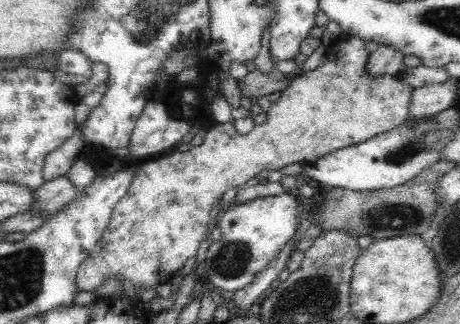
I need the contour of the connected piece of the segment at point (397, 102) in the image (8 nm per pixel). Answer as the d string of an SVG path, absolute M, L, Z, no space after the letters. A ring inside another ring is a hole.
M345 35L340 37L337 41L333 43L333 48L335 48L334 53L327 53L326 59L323 62L323 65L319 66L313 72L308 74L298 75L294 80L290 82L288 87L282 92L282 96L276 102L272 104L270 108L267 119L264 123L260 125L255 125L253 130L245 136L240 136L233 126L233 123L230 121L226 123L219 123L218 125L209 129L205 135L205 141L201 146L192 147L190 150L185 152L174 151L171 152L171 156L167 158L166 156L161 156L155 162L148 162L143 164L141 168L136 168L133 172L133 178L131 178L131 184L127 194L124 194L123 198L115 205L115 208L112 210L112 215L105 229L105 232L101 235L98 245L91 251L91 254L82 262L77 274L77 286L78 290L83 292L96 292L99 286L104 284L104 281L108 279L125 279L125 281L130 281L131 284L136 289L156 289L158 286L170 283L172 277L176 272L183 268L186 260L193 258L197 255L197 250L199 250L199 245L203 240L206 240L209 237L209 232L211 230L210 225L210 211L211 209L219 204L219 200L222 198L223 194L227 192L230 188L241 189L243 186L254 183L259 179L259 173L262 170L267 170L271 172L272 170L281 170L285 168L288 164L295 164L299 162L302 164L312 163L316 160L326 157L327 154L335 152L336 150L342 149L346 146L356 145L361 142L366 142L379 134L384 134L390 130L393 130L399 125L403 125L405 120L408 120L408 114L410 113L410 102L412 97L413 89L403 83L399 79L398 75L393 76L382 76L382 77L369 77L366 72L366 63L367 57L370 52L366 49L365 41L360 40L359 38L353 38L351 36ZM159 168L163 172L163 176L167 176L169 180L167 182L159 182Z

